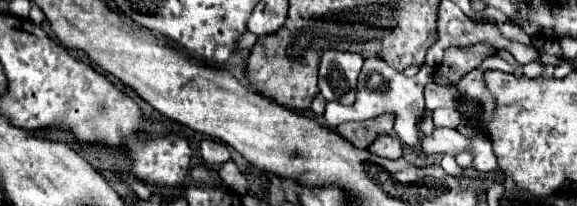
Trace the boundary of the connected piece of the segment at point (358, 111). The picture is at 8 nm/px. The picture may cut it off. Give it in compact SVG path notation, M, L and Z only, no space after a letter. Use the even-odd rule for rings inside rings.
M367 58L361 68L361 74L359 74L355 104L347 108L347 106L329 102L323 116L329 126L339 126L349 120L369 120L369 118L381 116L383 112L395 112L397 114L397 120L395 120L397 136L407 146L415 146L419 142L419 124L417 122L425 110L423 86L427 82L431 82L431 68L429 66L423 66L413 78L407 78L403 72L397 72L395 68L391 68L383 58Z

